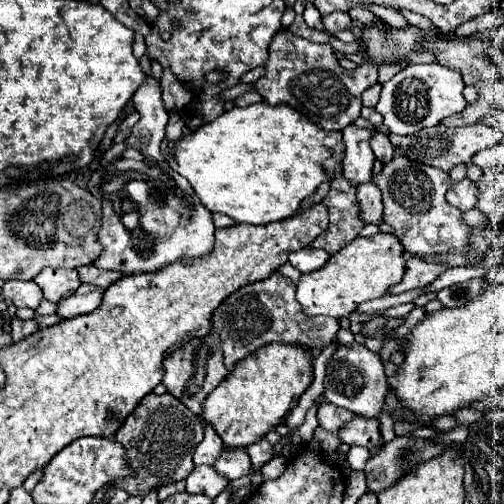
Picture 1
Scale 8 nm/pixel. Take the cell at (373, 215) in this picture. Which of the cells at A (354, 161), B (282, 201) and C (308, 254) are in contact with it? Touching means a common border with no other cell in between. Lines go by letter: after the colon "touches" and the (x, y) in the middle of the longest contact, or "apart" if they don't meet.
A: touches (364, 181)
B: apart
C: apart

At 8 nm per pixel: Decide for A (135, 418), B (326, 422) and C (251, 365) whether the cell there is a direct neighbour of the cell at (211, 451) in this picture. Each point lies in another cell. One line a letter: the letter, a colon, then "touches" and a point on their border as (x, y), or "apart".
A: touches (199, 442)
B: apart
C: touches (214, 429)

